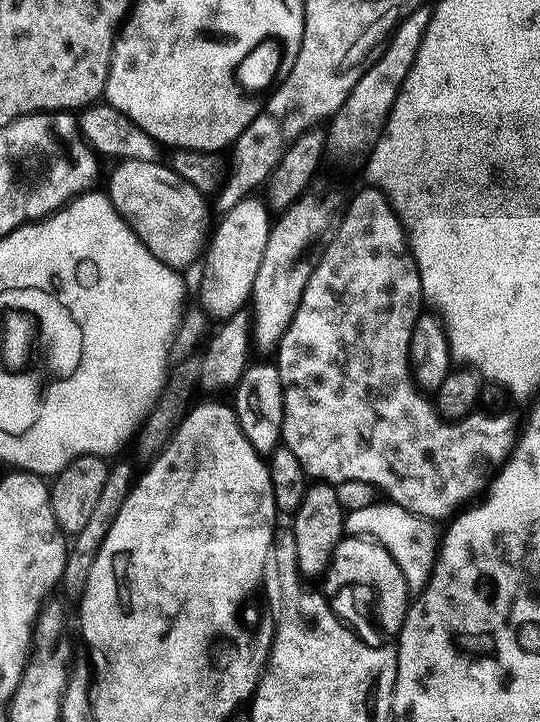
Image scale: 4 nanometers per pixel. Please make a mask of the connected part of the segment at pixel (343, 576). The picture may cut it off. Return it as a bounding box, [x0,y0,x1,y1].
[322,536,410,635]

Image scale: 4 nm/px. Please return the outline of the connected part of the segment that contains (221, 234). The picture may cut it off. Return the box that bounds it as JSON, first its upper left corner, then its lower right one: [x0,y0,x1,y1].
[199,195,274,322]

